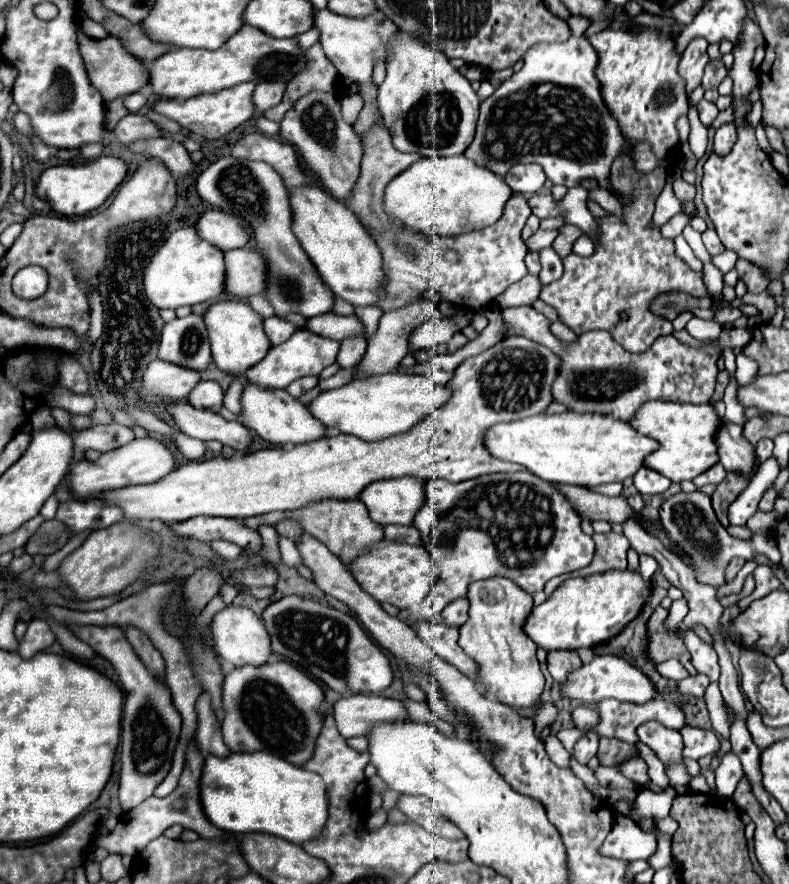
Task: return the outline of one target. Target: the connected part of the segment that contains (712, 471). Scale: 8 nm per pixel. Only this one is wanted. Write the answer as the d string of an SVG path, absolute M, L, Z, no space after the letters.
M715 464L713 468L709 468L709 470L703 472L701 476L697 476L697 478L693 480L693 484L695 484L697 488L701 488L701 486L705 486L705 484L721 484L725 476L727 476L725 468L723 468L721 464Z

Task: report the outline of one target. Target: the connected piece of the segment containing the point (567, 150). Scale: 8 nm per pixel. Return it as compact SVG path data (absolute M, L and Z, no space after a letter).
M569 38L559 44L541 42L531 46L523 60L523 68L481 102L477 132L465 156L501 178L505 178L509 168L519 162L535 162L543 166L553 184L573 188L579 186L581 178L593 176L599 186L609 188L609 168L613 158L625 146L625 140L599 94L599 82L593 72L597 66L597 52L593 46L585 38Z

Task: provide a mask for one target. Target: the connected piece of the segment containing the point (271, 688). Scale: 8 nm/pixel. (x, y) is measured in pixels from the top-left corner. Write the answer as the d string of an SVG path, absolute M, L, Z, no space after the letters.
M269 662L261 668L235 668L229 672L229 680L225 676L223 684L223 740L231 752L269 752L295 766L303 766L311 758L311 752L315 750L315 740L323 728L323 716L319 714L323 698L325 696L321 686L287 662Z

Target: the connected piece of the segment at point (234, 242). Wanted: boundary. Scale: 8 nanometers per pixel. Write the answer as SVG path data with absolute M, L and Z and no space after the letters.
M221 210L205 212L197 220L195 230L199 232L199 238L217 246L221 252L243 248L247 244L247 234L239 222Z

